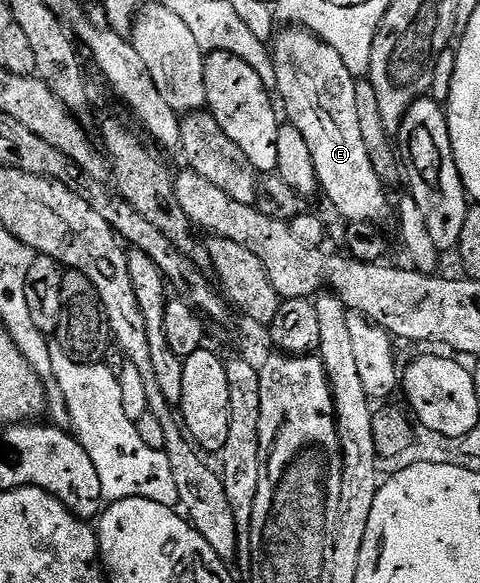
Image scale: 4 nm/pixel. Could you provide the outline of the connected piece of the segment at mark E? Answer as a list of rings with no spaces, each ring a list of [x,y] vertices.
[[[298,25],[288,26],[287,31],[280,30],[273,39],[273,58],[275,61],[275,72],[277,73],[277,89],[279,90],[278,98],[283,99],[283,107],[287,110],[290,126],[301,129],[301,133],[305,137],[306,143],[309,144],[309,153],[313,153],[313,165],[317,169],[317,177],[319,178],[319,187],[321,191],[327,194],[326,200],[330,204],[335,204],[337,209],[341,211],[350,221],[354,220],[368,220],[370,222],[383,221],[387,214],[392,214],[393,203],[387,200],[387,191],[385,183],[379,178],[375,172],[374,163],[370,160],[369,150],[365,147],[365,140],[361,133],[361,119],[357,113],[357,89],[355,88],[356,76],[351,74],[350,69],[345,65],[345,61],[341,61],[341,53],[337,53],[337,49],[333,49],[323,39],[318,39],[312,31],[307,30],[305,27]]]

